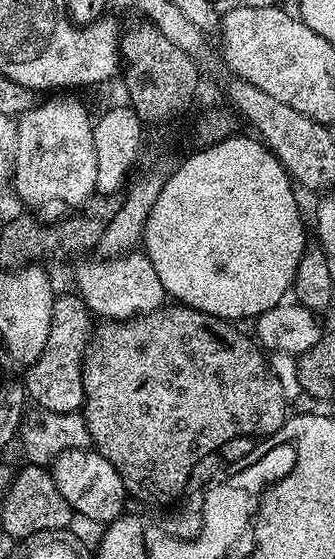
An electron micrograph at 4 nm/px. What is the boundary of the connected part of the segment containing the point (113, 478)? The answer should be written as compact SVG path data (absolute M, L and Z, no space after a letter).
M77 448L60 454L54 459L52 475L60 494L64 494L64 502L68 502L75 512L96 518L96 522L110 524L117 516L123 515L127 507L128 493L116 466L112 466L112 462L97 450Z

